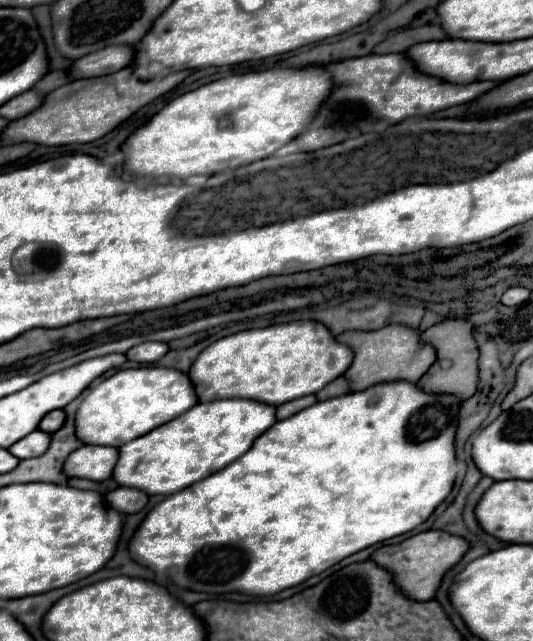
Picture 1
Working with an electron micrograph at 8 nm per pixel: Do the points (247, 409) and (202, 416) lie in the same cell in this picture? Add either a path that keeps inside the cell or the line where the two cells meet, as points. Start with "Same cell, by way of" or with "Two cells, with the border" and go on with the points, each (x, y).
Same cell, by way of (240, 403), (212, 415)

